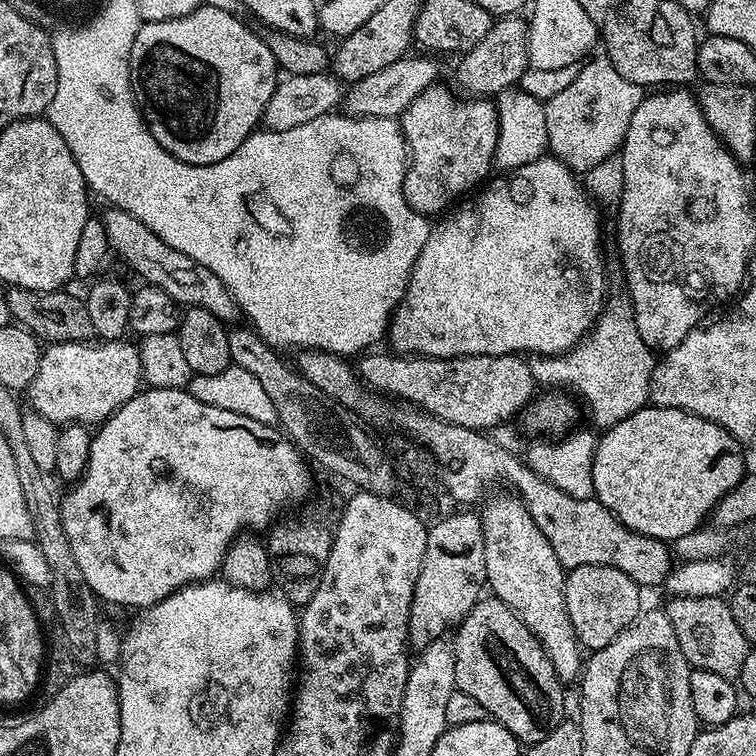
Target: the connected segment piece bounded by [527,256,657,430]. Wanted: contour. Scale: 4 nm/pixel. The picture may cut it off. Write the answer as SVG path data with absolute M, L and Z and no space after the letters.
M609 257L605 261L605 293L604 308L593 328L584 335L571 350L556 356L540 356L536 353L527 357L530 374L537 385L542 388L574 388L573 393L588 406L588 412L594 425L599 429L612 428L623 418L636 413L638 409L647 405L650 378L656 369L657 357L638 333L636 324L636 310L633 306L632 294L628 289L628 278L625 274L623 261L619 257Z

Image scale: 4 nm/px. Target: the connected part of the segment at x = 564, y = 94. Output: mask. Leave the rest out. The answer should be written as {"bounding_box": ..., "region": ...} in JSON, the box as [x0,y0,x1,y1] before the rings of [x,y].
{"bounding_box":[546,56,646,174],"region":[[[607,56],[592,60],[565,88],[547,97],[546,138],[548,152],[577,174],[584,174],[603,159],[617,155],[624,146],[630,118],[636,116],[646,92],[614,70]]]}

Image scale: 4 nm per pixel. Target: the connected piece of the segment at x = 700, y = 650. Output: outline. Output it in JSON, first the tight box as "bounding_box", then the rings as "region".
{"bounding_box":[666,596,750,681],"region":[[[707,596],[706,598],[671,597],[667,601],[666,611],[670,623],[674,625],[674,634],[678,634],[678,646],[693,669],[710,670],[710,674],[722,674],[722,678],[735,681],[742,670],[742,662],[746,662],[746,654],[750,647],[746,634],[738,630],[738,622],[734,622],[732,605],[724,596]]]}

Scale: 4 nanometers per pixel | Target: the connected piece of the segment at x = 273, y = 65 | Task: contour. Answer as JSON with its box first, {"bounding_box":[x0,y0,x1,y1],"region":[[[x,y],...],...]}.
{"bounding_box":[130,4,278,164],"region":[[[207,4],[182,18],[141,23],[130,46],[132,92],[144,123],[162,147],[187,164],[213,164],[230,158],[248,135],[257,131],[278,81],[278,65],[264,36],[251,32],[234,13]]]}

